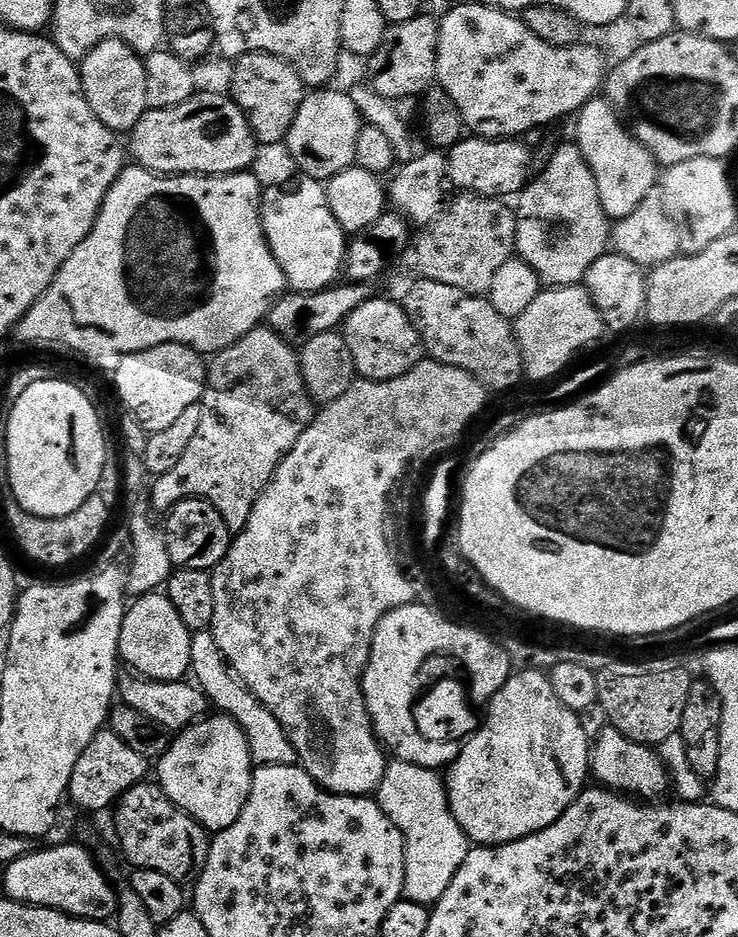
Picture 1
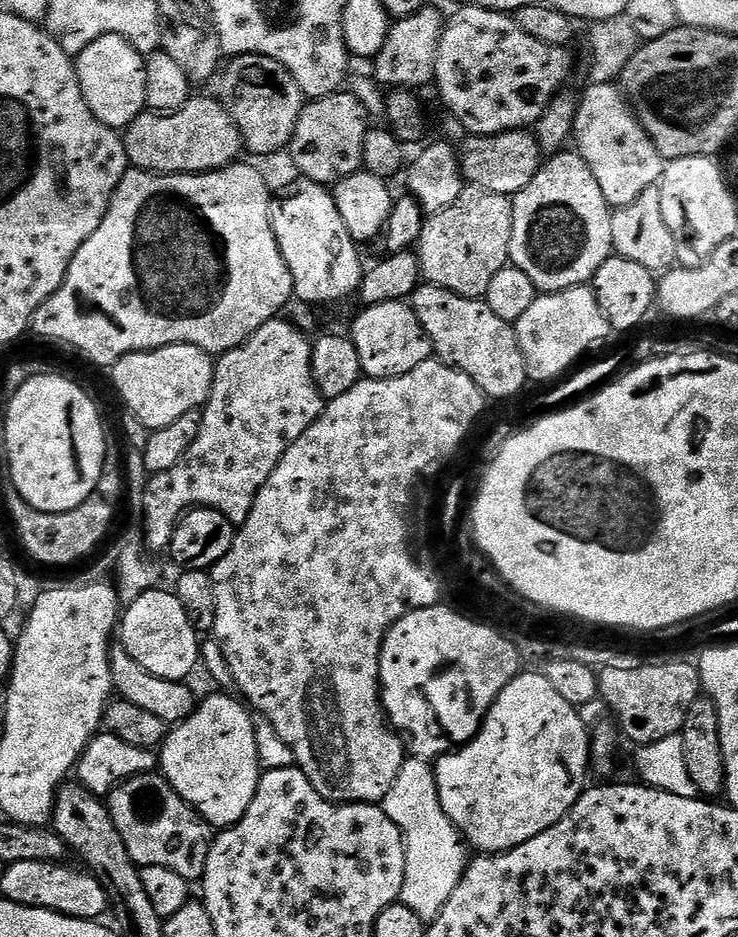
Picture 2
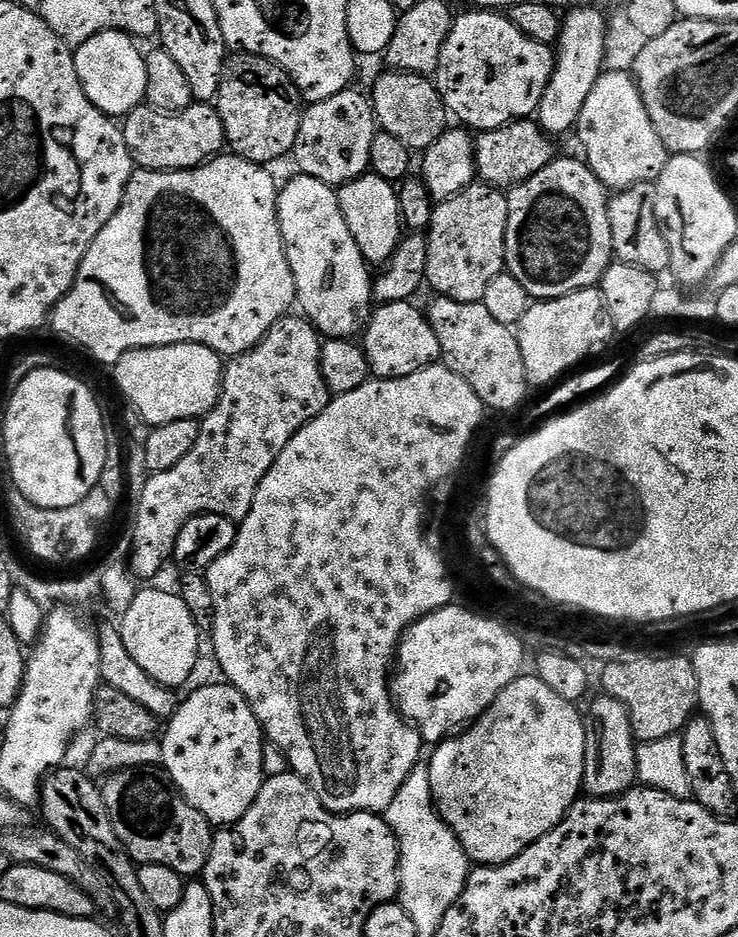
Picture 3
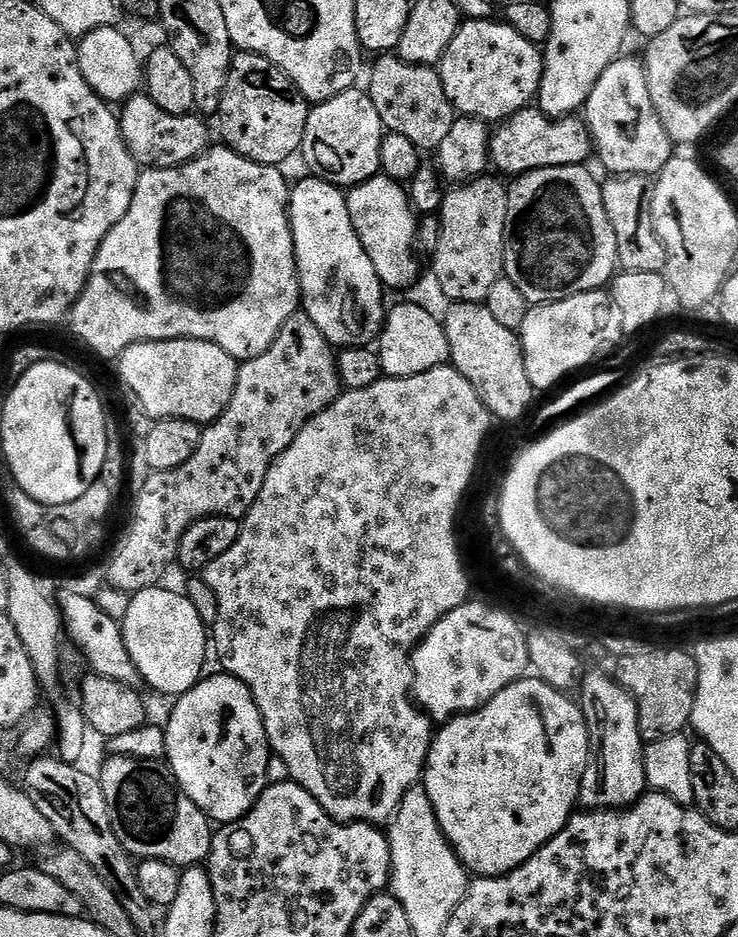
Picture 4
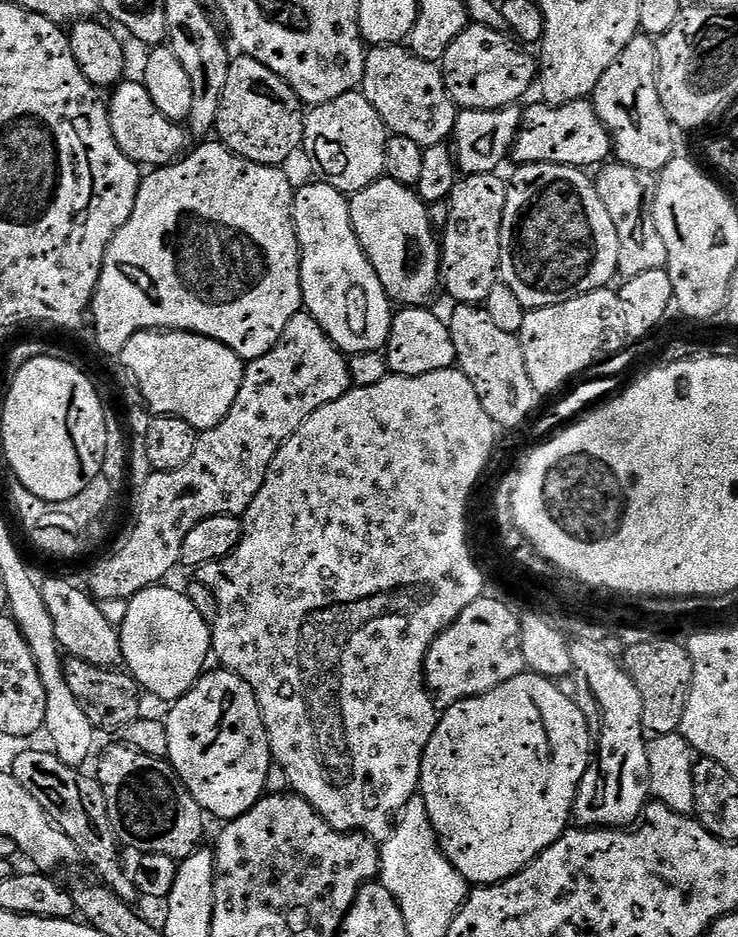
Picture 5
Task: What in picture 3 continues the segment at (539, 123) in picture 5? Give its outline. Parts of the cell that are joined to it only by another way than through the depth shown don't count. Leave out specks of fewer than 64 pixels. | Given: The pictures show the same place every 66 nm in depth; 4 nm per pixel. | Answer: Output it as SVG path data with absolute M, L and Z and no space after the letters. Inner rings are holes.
M535 119L515 120L513 124L507 124L501 128L495 128L489 132L481 132L475 137L476 141L476 174L483 183L490 184L501 190L511 190L517 184L526 182L538 174L546 166L550 166L552 160L557 159L558 152L554 145L553 137L540 129Z

